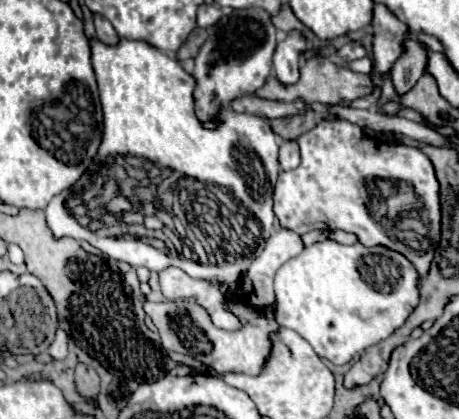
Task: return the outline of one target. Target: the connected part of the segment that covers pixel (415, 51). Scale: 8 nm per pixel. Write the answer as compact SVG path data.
M410 40L408 46L404 46L404 58L398 58L390 76L392 84L398 96L404 96L414 88L420 74L426 70L426 48L420 46L420 42Z

